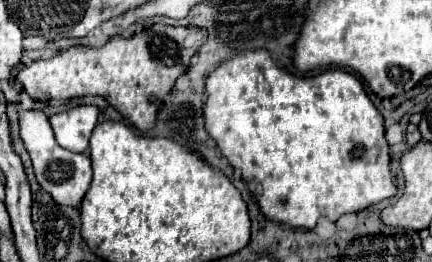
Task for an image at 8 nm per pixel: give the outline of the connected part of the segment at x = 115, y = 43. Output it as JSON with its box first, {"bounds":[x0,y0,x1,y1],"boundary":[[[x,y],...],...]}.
{"bounds":[18,24,206,132],"boundary":[[[154,24],[138,36],[114,36],[102,48],[74,46],[50,60],[36,60],[18,72],[18,82],[32,100],[70,100],[80,96],[106,98],[124,118],[142,132],[156,126],[158,108],[172,92],[180,74],[188,70],[190,58],[206,40],[206,30]]]}

